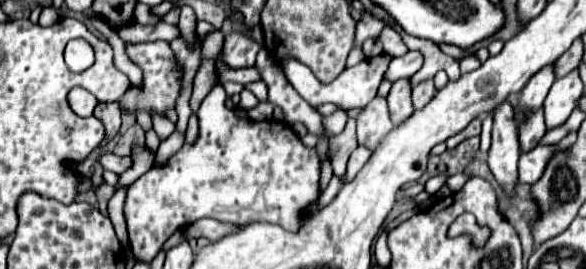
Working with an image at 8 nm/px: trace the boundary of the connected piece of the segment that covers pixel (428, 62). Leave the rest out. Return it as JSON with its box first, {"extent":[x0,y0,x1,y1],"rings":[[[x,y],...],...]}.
{"extent":[392,26,460,85],"rings":[[[399,26],[392,27],[395,31],[400,34],[404,45],[408,49],[418,49],[422,55],[424,55],[424,65],[422,69],[412,77],[412,85],[418,85],[420,81],[428,79],[428,77],[434,77],[438,71],[446,71],[448,79],[458,79],[460,77],[460,66],[459,61],[454,57],[448,57],[444,55],[436,43],[428,41],[428,39],[416,39],[416,37],[410,37],[404,30]]]}

